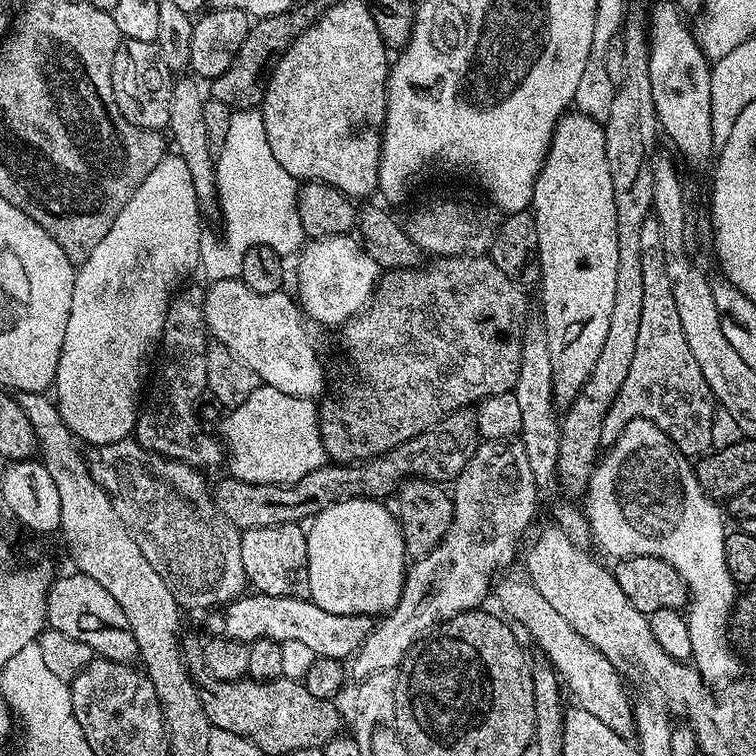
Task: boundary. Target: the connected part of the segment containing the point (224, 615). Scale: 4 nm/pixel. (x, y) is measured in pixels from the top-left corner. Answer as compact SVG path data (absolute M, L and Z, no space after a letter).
M261 592L248 595L229 600L222 610L207 613L209 633L212 636L241 640L246 645L263 639L278 640L281 644L297 640L310 646L316 657L325 656L344 662L360 649L364 639L374 630L373 617L330 614L330 610L322 610L322 606L318 606L311 598L282 598L267 596Z

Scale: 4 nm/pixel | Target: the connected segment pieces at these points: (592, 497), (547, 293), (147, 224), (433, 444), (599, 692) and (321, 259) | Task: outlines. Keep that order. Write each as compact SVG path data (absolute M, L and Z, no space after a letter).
M639 418L629 419L627 423L621 430L620 437L613 442L612 449L609 452L607 449L597 460L596 469L588 479L587 489L582 496L588 529L592 532L595 547L600 547L611 558L657 556L662 558L662 562L670 562L670 566L678 570L682 582L688 588L690 609L692 608L688 625L691 663L703 677L705 684L727 685L741 675L741 657L730 643L730 617L736 607L738 585L734 578L730 578L730 570L726 570L725 513L721 505L708 496L706 490L702 490L693 461L678 450L676 443L658 425Z
M569 110L561 116L556 123L544 164L534 182L530 211L538 226L538 289L540 302L544 306L542 323L550 346L552 401L558 406L569 406L590 378L590 370L594 370L598 354L602 354L618 283L618 214L614 210L614 182L610 179L610 162L606 162L603 123L577 110Z
M165 154L162 162L158 162L158 166L154 166L154 170L150 170L150 174L146 174L142 186L138 186L138 190L134 190L134 194L130 198L130 202L126 202L122 214L118 214L118 218L114 218L114 226L110 226L110 234L106 234L106 238L102 238L102 242L98 242L94 254L90 254L90 258L86 258L86 262L77 267L74 302L70 302L70 322L66 322L66 338L62 338L62 354L58 358L58 370L54 385L55 406L60 411L62 422L71 430L77 441L88 446L99 446L127 440L135 433L136 418L140 415L142 407L142 393L145 391L146 381L150 376L148 363L151 362L155 352L157 355L158 345L164 338L166 310L170 306L173 294L180 291L185 281L191 277L188 275L194 270L196 272L200 263L199 244L202 235L200 220L202 221L202 213L200 204L196 200L194 178L190 178L190 166L177 154Z
M471 407L459 408L413 440L407 440L373 460L361 460L358 464L326 462L318 470L310 470L310 474L302 474L302 478L285 484L255 484L227 478L214 484L214 499L220 513L241 530L258 526L300 524L311 521L322 510L354 496L370 500L391 497L409 478L455 481L462 474L466 462L470 462L476 453L477 443L475 411Z
M524 578L497 579L490 589L490 600L497 604L495 607L501 617L516 626L524 624L525 630L540 643L541 650L548 655L547 661L556 669L556 675L560 677L567 695L571 699L573 696L576 699L573 701L579 707L590 710L590 714L610 726L614 734L628 738L635 733L634 704L631 699L628 701L628 692L620 682L621 673L616 665L606 658L606 654L590 646L590 642L586 642L586 638L582 638L582 634L578 634L578 630L574 630L574 626L570 626L570 622L566 622L566 618L562 618L562 614L558 614L558 610L554 610L546 598L542 598L542 594L538 594L533 584Z
M352 234L323 236L320 240L309 239L300 249L298 259L300 259L300 277L296 280L297 286L300 287L298 304L310 320L312 318L320 324L342 326L347 320L359 314L371 300L382 275L382 269L376 265L374 258L366 254L363 244Z

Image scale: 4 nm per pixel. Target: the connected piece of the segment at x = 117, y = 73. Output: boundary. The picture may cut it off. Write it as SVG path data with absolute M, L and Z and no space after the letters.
M121 39L114 54L112 85L114 102L118 102L118 110L122 110L122 118L126 118L126 122L139 128L167 129L173 83L174 73L167 68L156 42Z

